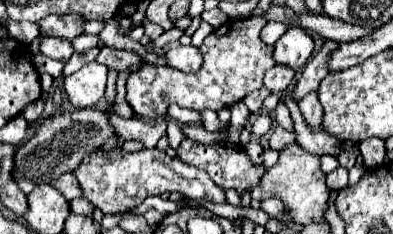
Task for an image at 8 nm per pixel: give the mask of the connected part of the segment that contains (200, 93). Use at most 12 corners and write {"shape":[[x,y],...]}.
{"shape":[[261,16],[209,34],[195,74],[145,64],[127,80],[139,118],[169,104],[231,108],[275,66]]}

